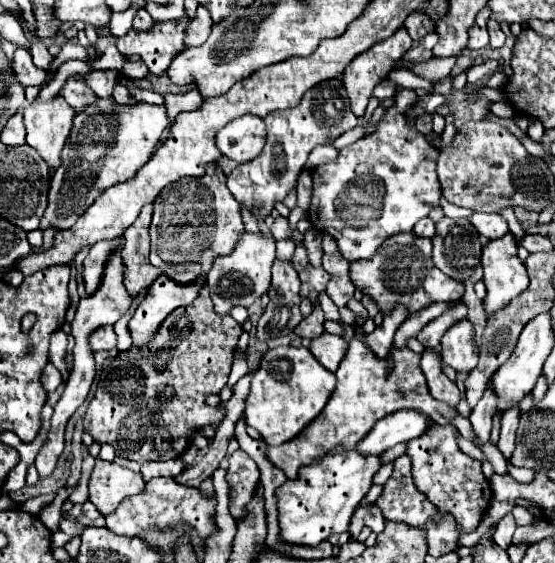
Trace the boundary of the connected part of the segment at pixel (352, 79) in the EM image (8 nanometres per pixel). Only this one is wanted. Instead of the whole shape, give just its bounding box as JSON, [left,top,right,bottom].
[341,30,411,116]

